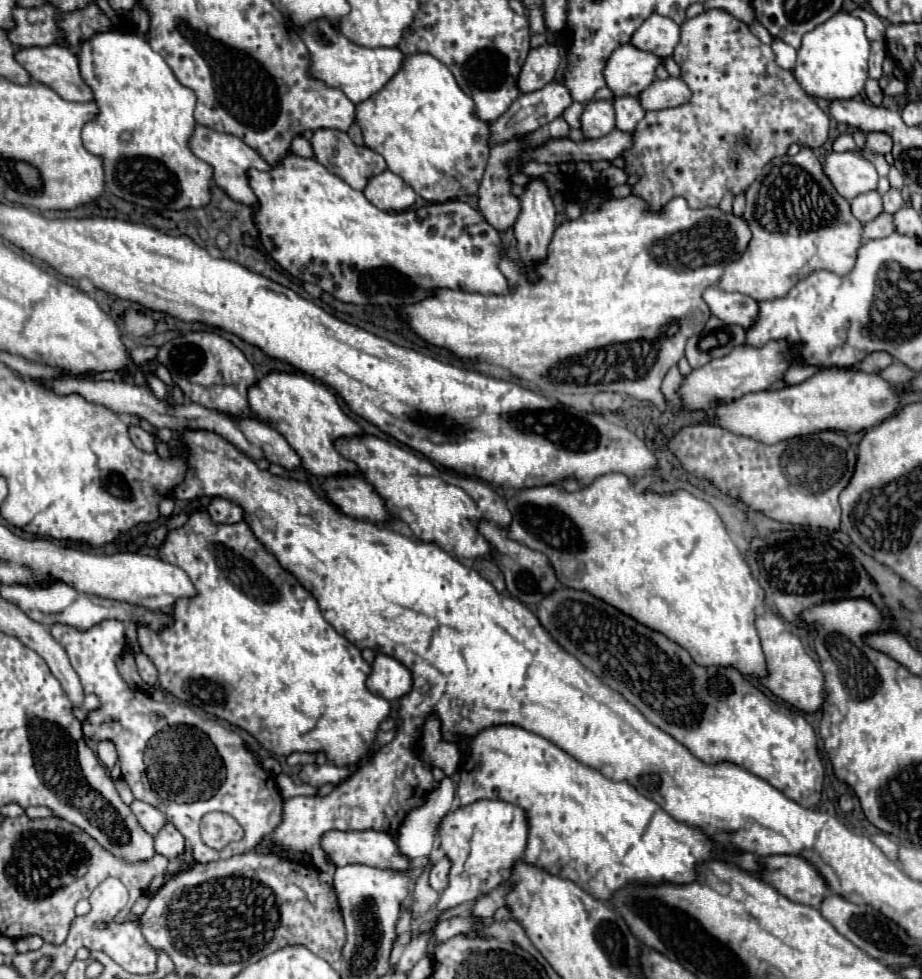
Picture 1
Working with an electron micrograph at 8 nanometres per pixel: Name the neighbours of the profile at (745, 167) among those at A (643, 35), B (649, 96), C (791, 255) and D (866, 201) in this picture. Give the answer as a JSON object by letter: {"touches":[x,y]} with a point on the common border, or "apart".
{"A":{"touches":[678,42]},"B":{"touches":[678,104]},"C":{"touches":[763,169]},"D":"apart"}

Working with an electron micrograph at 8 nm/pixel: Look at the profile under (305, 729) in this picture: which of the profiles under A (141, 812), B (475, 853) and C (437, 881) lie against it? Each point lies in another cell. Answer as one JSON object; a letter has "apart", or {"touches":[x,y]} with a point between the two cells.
{"A":"apart","B":"apart","C":"apart"}

